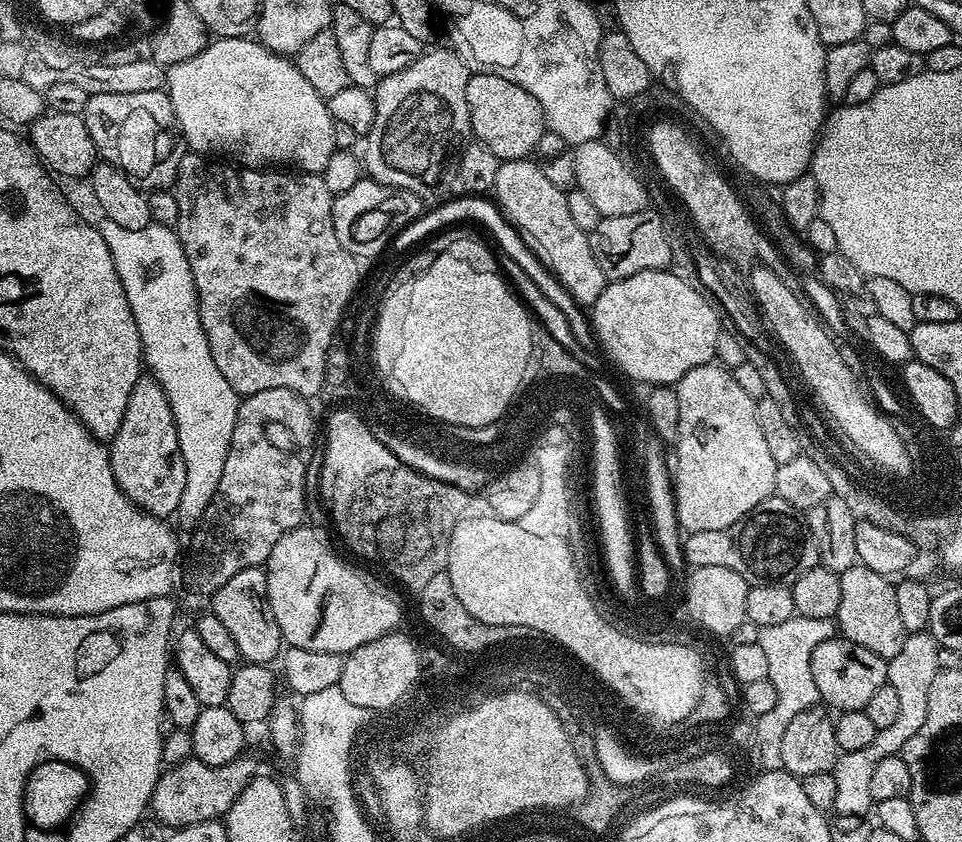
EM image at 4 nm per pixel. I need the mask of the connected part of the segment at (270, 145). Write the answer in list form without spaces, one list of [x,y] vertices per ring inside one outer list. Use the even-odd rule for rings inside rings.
[[[240,38],[213,39],[194,58],[167,69],[166,93],[172,100],[183,139],[188,144],[192,143],[189,145],[201,154],[225,152],[233,156],[228,158],[248,166],[295,166],[305,172],[323,173],[334,150],[334,121],[328,113],[325,97],[320,96],[306,78],[302,78],[289,57],[272,52],[255,39],[236,39]]]

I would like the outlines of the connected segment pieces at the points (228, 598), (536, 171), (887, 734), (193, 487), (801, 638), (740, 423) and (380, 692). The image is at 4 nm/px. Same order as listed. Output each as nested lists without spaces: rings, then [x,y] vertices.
[[[261,567],[247,568],[234,574],[226,586],[222,586],[210,597],[210,611],[230,630],[240,651],[240,660],[249,664],[273,663],[272,659],[282,652],[280,627],[268,604],[268,574]]]
[[[531,159],[506,160],[498,170],[494,200],[504,219],[527,237],[540,263],[560,281],[578,305],[595,304],[604,292],[606,281],[592,253],[589,233],[578,230],[566,206],[565,189],[548,181],[539,163]]]
[[[927,631],[913,632],[905,635],[902,650],[898,650],[896,657],[887,661],[888,679],[886,683],[894,690],[894,694],[898,694],[898,716],[894,718],[894,722],[890,722],[890,726],[877,731],[876,737],[868,746],[868,752],[854,750],[856,756],[851,752],[845,752],[848,760],[840,764],[840,772],[830,772],[834,782],[840,780],[840,788],[836,793],[844,796],[844,800],[852,800],[852,804],[860,804],[860,800],[864,800],[864,795],[868,793],[870,774],[874,766],[878,766],[882,758],[897,755],[910,738],[910,734],[916,734],[918,726],[922,726],[926,712],[928,687],[938,667],[936,652],[938,653],[938,645],[931,634]]]
[[[105,219],[99,221],[98,227],[114,258],[118,278],[126,290],[126,298],[130,302],[130,310],[138,326],[140,344],[144,348],[143,363],[147,371],[148,368],[152,371],[149,372],[151,379],[158,381],[162,386],[178,430],[178,442],[182,458],[186,462],[186,490],[182,490],[179,515],[192,520],[191,522],[198,522],[204,517],[206,506],[210,506],[218,490],[222,466],[226,466],[226,454],[230,450],[234,434],[236,411],[241,397],[230,386],[230,382],[222,378],[222,370],[214,366],[214,358],[210,354],[208,339],[200,321],[200,301],[192,281],[192,272],[188,269],[184,246],[175,231],[171,227],[156,223],[148,224],[142,230],[122,230],[118,222]]]
[[[793,615],[786,622],[778,623],[776,626],[761,628],[757,643],[765,651],[767,680],[772,683],[776,692],[776,706],[772,707],[769,713],[771,717],[784,716],[783,721],[788,723],[798,713],[813,709],[821,701],[817,687],[814,686],[812,671],[809,669],[809,658],[812,656],[813,648],[824,640],[831,639],[835,632],[836,626],[832,620],[798,615]]]
[[[709,362],[690,370],[675,385],[678,400],[678,426],[674,443],[676,469],[670,472],[674,489],[676,516],[679,527],[685,533],[698,530],[722,530],[738,522],[754,506],[768,499],[776,490],[778,465],[770,458],[766,438],[762,438],[762,426],[758,426],[756,400],[738,382],[731,371],[716,362]]]
[[[397,630],[382,638],[374,638],[374,642],[366,642],[366,646],[358,646],[343,657],[344,669],[338,687],[354,706],[365,710],[392,708],[415,686],[416,679],[421,679],[418,644],[402,633]]]

